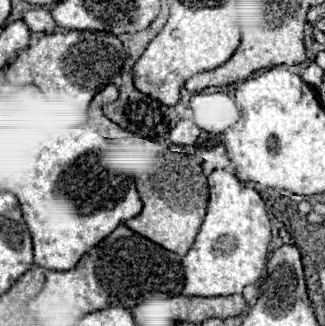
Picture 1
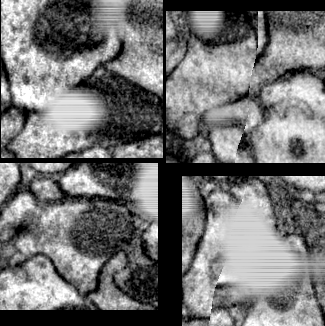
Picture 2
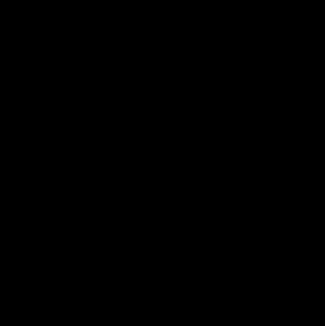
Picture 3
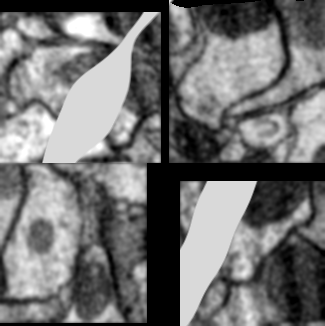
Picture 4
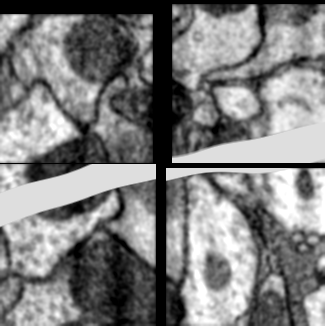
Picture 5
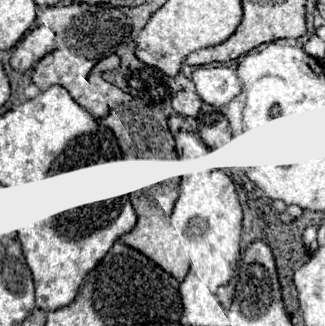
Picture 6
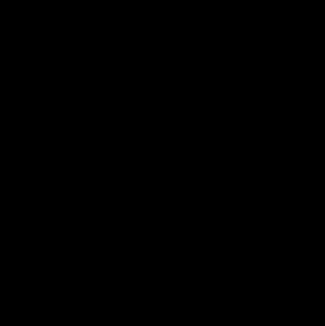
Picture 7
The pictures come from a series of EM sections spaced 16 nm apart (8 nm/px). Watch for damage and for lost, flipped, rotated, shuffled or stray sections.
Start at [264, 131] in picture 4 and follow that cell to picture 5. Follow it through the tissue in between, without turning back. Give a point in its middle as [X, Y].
[236, 102]

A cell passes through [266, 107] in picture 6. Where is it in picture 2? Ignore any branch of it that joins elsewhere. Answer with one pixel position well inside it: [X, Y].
[308, 142]

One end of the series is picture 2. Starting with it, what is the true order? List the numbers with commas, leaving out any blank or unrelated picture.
2, 1, 5, 6, 4

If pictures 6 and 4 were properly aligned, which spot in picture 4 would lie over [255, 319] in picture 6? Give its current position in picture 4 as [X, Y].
[91, 317]

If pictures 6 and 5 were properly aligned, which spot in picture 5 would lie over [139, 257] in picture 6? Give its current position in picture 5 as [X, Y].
[123, 249]

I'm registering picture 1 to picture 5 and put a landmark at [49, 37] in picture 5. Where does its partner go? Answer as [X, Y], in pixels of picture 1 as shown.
[45, 56]

